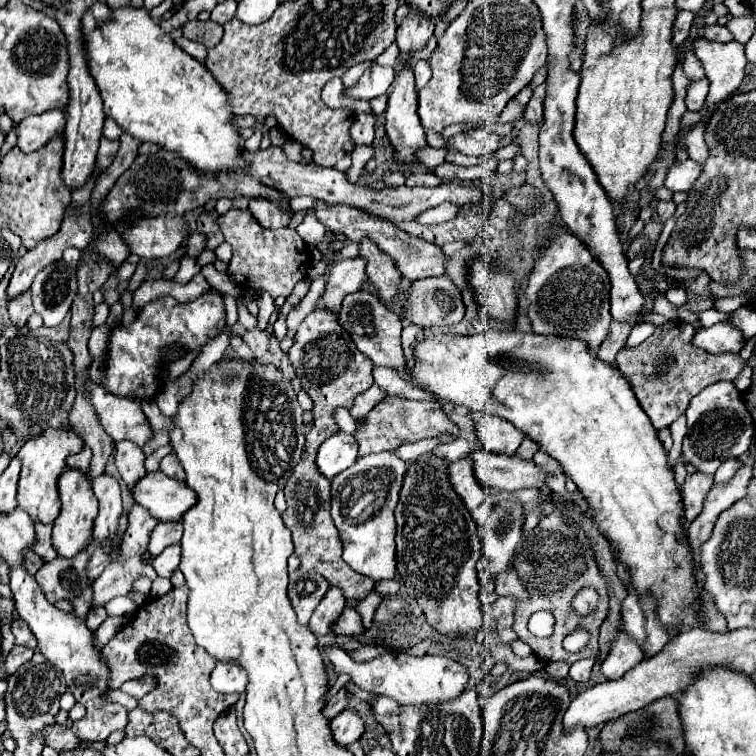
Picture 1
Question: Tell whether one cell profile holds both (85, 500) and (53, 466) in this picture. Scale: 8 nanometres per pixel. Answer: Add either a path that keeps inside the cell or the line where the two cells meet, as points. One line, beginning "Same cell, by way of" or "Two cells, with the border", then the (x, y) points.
Two cells, with the border (52, 525), (61, 510), (58, 480), (66, 472), (67, 467)

